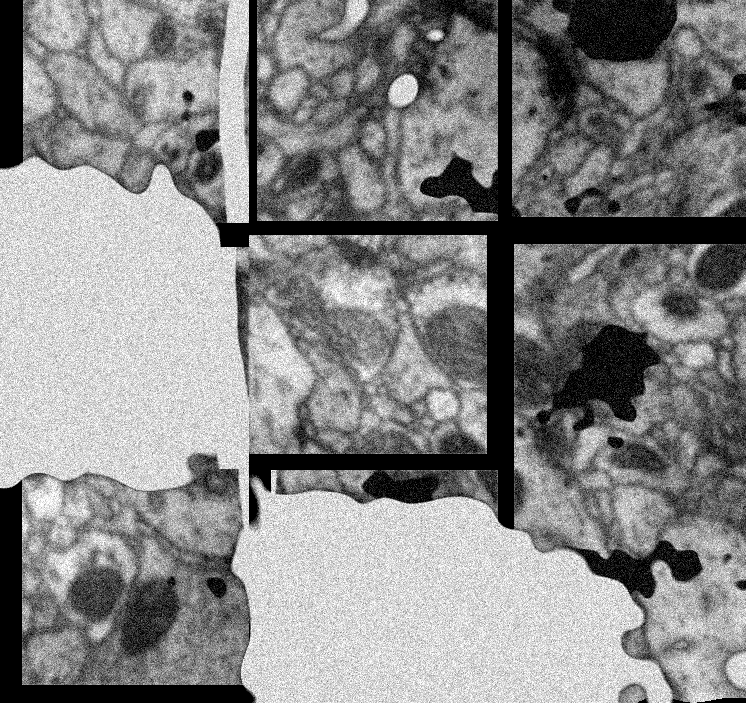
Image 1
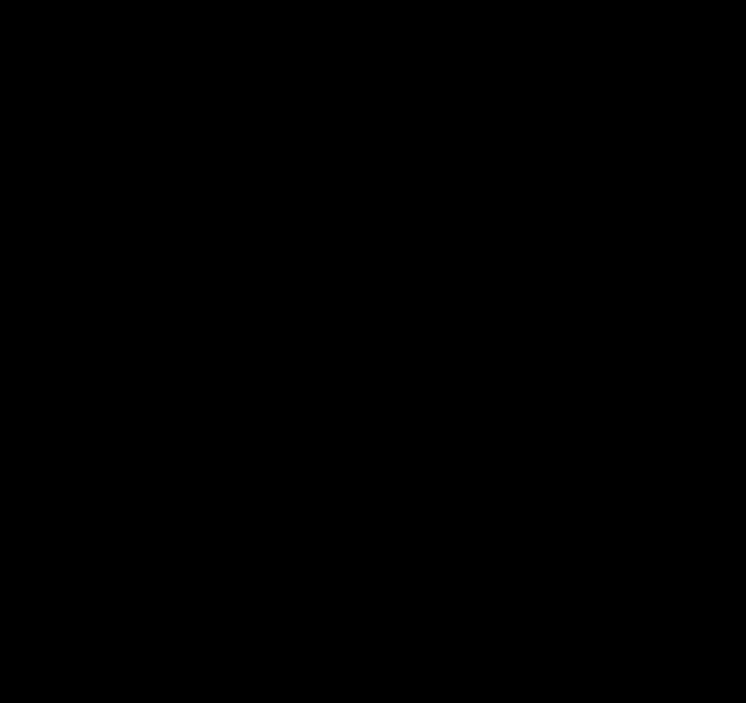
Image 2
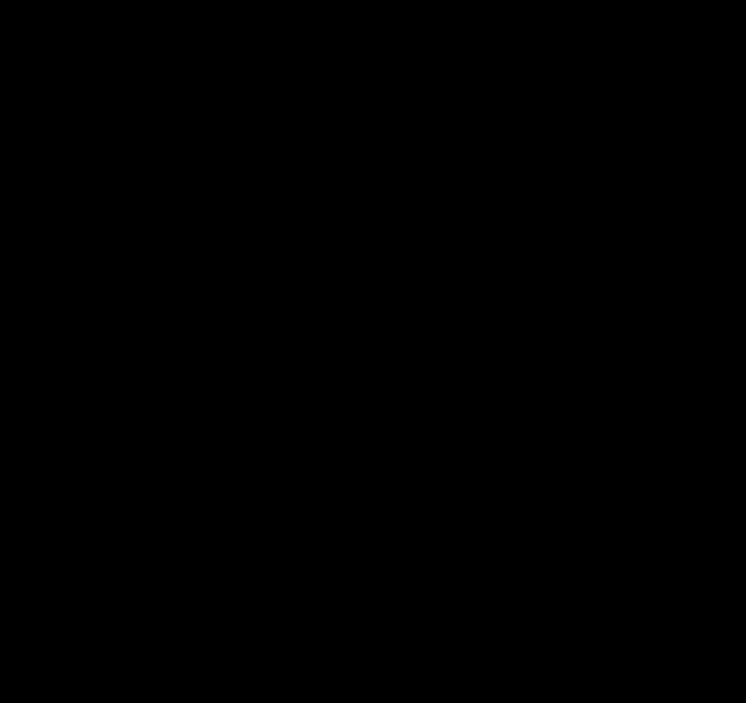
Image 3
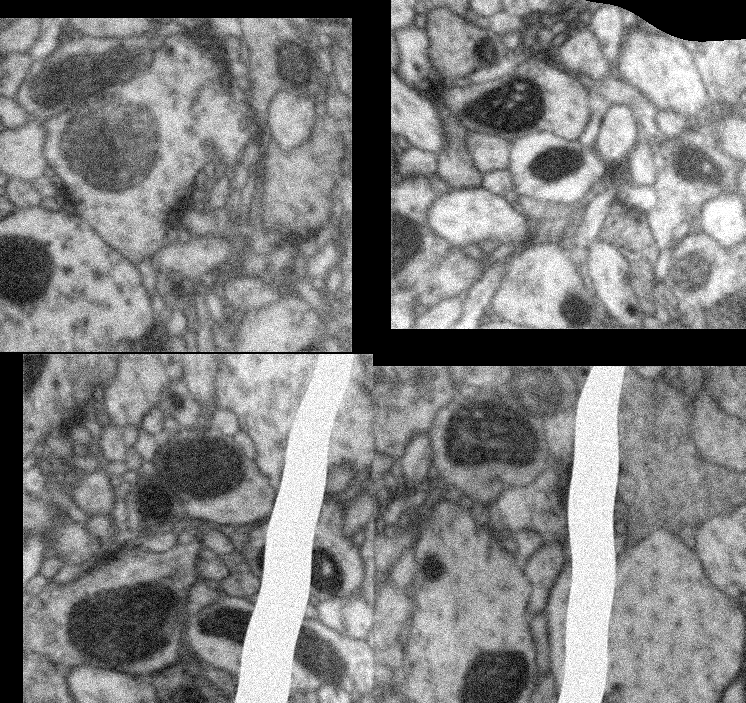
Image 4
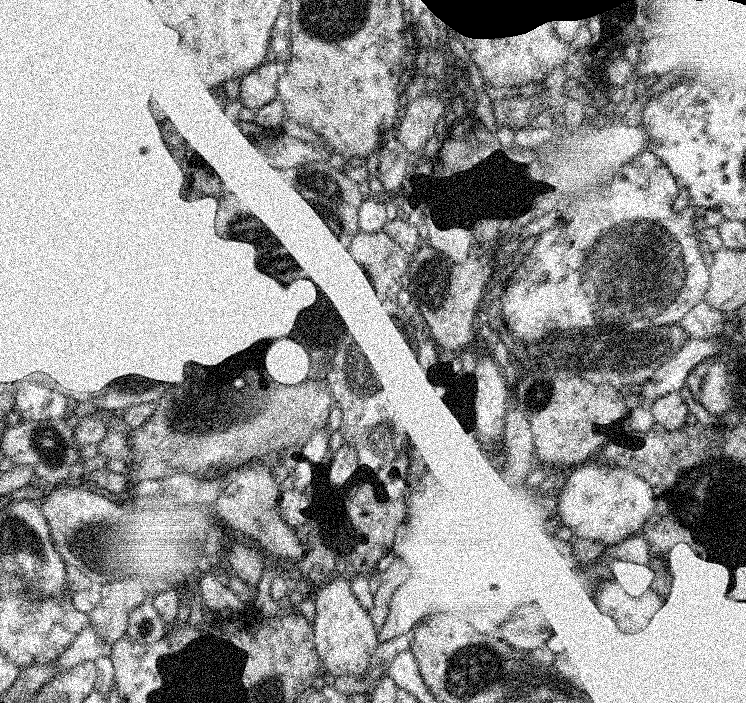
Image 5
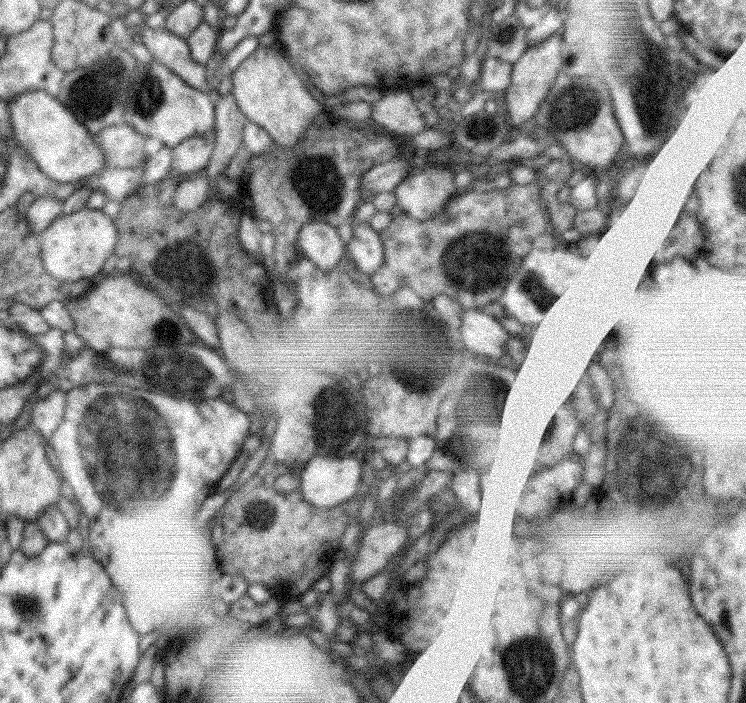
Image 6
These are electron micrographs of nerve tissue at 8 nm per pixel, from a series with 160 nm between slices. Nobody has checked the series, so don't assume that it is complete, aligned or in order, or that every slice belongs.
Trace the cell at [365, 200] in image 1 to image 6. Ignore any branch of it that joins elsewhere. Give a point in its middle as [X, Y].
[321, 242]

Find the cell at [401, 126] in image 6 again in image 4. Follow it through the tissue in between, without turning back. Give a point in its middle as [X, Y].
[94, 496]

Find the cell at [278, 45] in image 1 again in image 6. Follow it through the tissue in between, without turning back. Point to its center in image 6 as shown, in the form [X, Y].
[268, 91]

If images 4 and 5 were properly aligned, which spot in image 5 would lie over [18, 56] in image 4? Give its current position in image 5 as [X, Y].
[679, 383]

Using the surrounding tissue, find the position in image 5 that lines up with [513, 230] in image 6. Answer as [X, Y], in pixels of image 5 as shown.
[174, 423]

